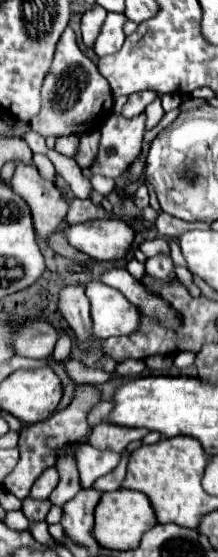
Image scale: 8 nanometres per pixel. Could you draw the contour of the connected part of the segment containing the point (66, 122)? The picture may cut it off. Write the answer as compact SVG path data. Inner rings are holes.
M66 27L48 75L44 77L42 107L40 113L30 119L30 127L42 137L64 137L64 135L84 135L102 127L104 119L112 115L112 91L108 81L100 75L98 67L78 49L76 35L72 27Z

